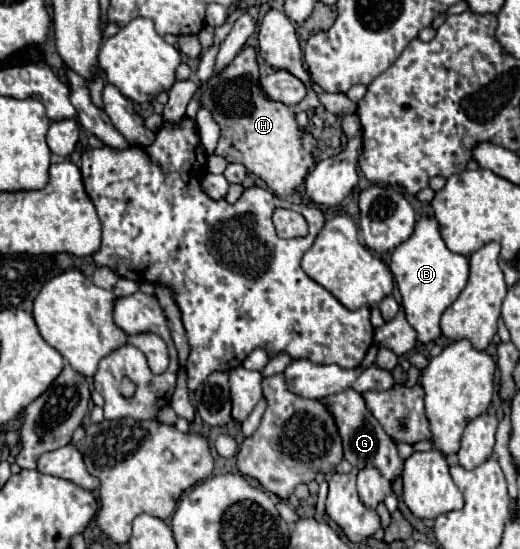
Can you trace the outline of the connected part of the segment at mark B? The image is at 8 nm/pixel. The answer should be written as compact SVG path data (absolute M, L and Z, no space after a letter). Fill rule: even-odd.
M422 215L416 225L414 233L408 241L400 243L392 251L390 271L394 273L396 285L402 295L402 305L406 309L408 321L416 327L418 341L430 343L440 337L440 315L454 303L460 291L468 283L468 257L460 253L452 253L440 237L440 227L434 217Z

